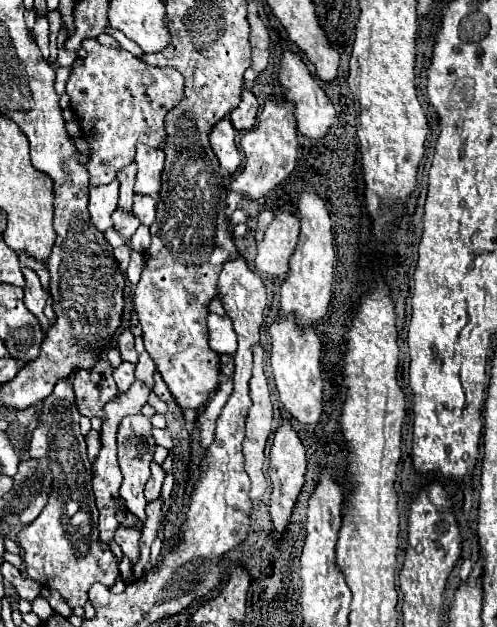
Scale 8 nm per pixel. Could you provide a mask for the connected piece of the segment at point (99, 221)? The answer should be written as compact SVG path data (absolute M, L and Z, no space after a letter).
M113 180L107 186L91 186L89 188L89 212L91 212L91 222L99 230L107 230L113 226L111 214L117 208L119 200L119 180Z

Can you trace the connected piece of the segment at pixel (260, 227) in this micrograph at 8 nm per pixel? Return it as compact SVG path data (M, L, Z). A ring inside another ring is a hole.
M265 210L265 212L261 212L261 214L259 214L259 218L257 218L257 232L255 232L257 242L261 242L261 240L263 240L263 234L265 234L267 226L271 224L271 220L273 220L273 212L271 212L271 210Z

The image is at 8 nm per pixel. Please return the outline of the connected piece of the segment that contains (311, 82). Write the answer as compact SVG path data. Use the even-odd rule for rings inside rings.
M285 52L283 62L281 62L281 72L279 72L279 82L287 90L285 98L295 104L295 118L297 118L299 134L303 134L307 138L323 138L323 136L327 136L333 122L337 120L335 108L333 108L331 100L327 98L327 94L323 92L323 88L315 82L315 78L309 74L309 70L305 68L305 64L301 62L301 58L297 54Z

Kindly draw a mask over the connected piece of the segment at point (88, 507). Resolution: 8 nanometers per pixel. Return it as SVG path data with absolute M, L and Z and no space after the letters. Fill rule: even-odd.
M57 382L53 394L43 400L41 424L33 432L29 444L31 458L49 458L49 468L53 472L49 504L35 522L23 526L17 534L17 542L23 550L25 574L57 590L71 608L87 602L87 592L95 582L111 588L119 576L119 560L113 556L111 548L99 540L99 512L91 490L93 464L87 458L87 444L79 430L79 418L81 414L75 404L71 382Z

